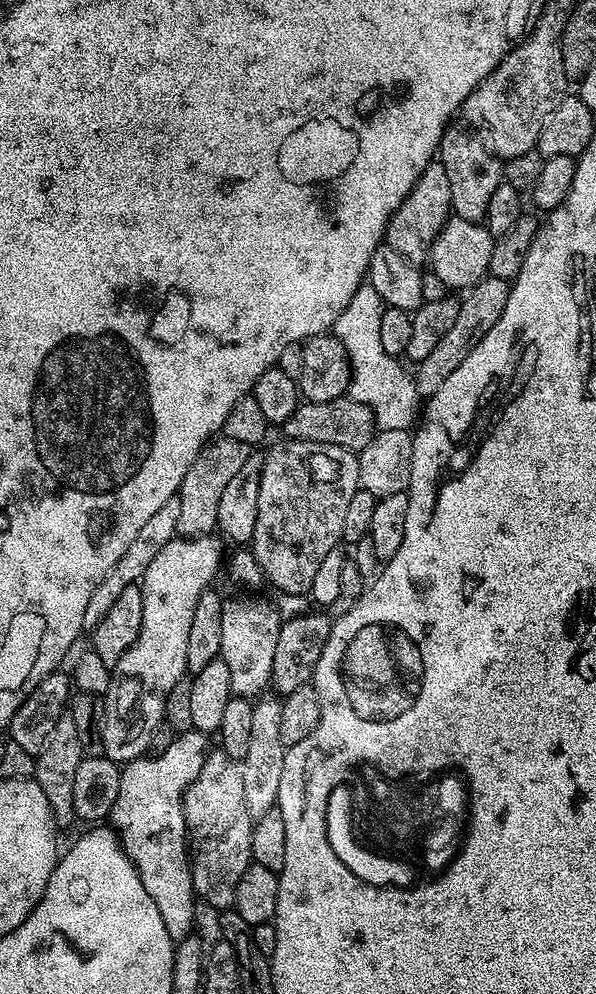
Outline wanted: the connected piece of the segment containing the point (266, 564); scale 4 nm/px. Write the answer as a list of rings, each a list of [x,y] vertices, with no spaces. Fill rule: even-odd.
[[[285,439],[284,444],[276,444],[267,449],[262,466],[262,486],[258,486],[258,523],[254,526],[254,538],[250,545],[258,566],[262,566],[265,581],[277,588],[277,593],[289,596],[303,596],[322,558],[330,550],[338,547],[342,540],[342,521],[346,519],[346,509],[350,498],[354,498],[360,487],[360,465],[357,453],[351,448],[330,446],[322,442],[302,442]]]

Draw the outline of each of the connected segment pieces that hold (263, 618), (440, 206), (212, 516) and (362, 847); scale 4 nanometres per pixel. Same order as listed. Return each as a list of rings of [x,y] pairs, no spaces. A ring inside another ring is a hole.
[[[256,594],[240,595],[244,596],[225,599],[222,606],[222,646],[219,659],[224,660],[230,669],[233,693],[240,698],[256,698],[271,685],[271,666],[282,617],[275,603],[267,604],[259,600]]]
[[[439,162],[430,163],[424,173],[416,179],[416,185],[410,190],[402,206],[398,206],[398,210],[388,220],[387,247],[398,250],[398,254],[402,254],[402,258],[407,260],[427,261],[432,251],[432,243],[436,241],[436,235],[444,229],[445,222],[452,215],[450,181],[446,178],[446,170]]]
[[[221,435],[200,449],[198,458],[186,470],[186,478],[182,478],[178,499],[177,533],[181,537],[191,538],[211,533],[216,528],[218,518],[218,501],[222,499],[222,490],[230,483],[230,478],[242,470],[242,462],[246,462],[250,445],[246,442],[234,442],[234,438]]]
[[[364,764],[364,773],[360,773],[360,770],[356,766],[347,769],[346,778],[341,779],[332,790],[326,826],[330,846],[334,846],[334,854],[346,861],[350,870],[360,872],[368,864],[368,852],[373,851],[372,868],[376,873],[371,873],[371,882],[374,886],[386,886],[390,883],[390,876],[384,873],[388,868],[388,856],[384,851],[387,850],[388,844],[395,842],[395,832],[401,832],[406,839],[416,843],[420,853],[416,856],[416,873],[406,873],[398,880],[399,887],[420,888],[420,884],[436,884],[437,878],[446,874],[452,860],[464,856],[464,840],[472,840],[471,828],[472,824],[476,824],[476,800],[472,800],[472,776],[468,776],[468,768],[464,768],[464,764],[455,764],[438,770],[433,779],[436,781],[425,788],[420,784],[414,785],[413,788],[404,788],[399,772],[388,772],[388,780],[383,780],[380,777],[383,775],[374,764]],[[391,800],[401,800],[401,804],[392,805]],[[431,808],[436,808],[437,814],[440,815],[440,836],[423,832],[424,820],[416,816],[420,811],[428,812]],[[351,828],[357,828],[360,833],[357,834],[356,840],[348,844],[348,831]]]

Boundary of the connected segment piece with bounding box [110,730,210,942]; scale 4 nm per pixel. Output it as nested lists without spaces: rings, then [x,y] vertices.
[[[181,732],[162,754],[156,757],[145,754],[138,760],[127,761],[120,770],[118,798],[110,817],[111,827],[118,833],[120,845],[138,870],[142,886],[146,886],[146,894],[154,898],[154,906],[158,906],[158,914],[162,914],[162,922],[166,922],[166,930],[174,942],[185,940],[194,932],[192,923],[196,920],[198,897],[192,885],[188,827],[184,821],[184,789],[194,782],[194,778],[198,778],[198,770],[202,770],[204,759],[210,751],[208,740],[209,737],[203,732]]]

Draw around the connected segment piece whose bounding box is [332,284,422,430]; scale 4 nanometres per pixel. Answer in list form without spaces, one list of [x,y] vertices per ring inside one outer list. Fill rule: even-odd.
[[[363,284],[347,304],[346,310],[335,320],[332,332],[346,349],[351,362],[352,378],[347,391],[351,399],[371,409],[379,429],[410,430],[417,421],[422,400],[417,394],[413,375],[406,372],[397,357],[386,354],[382,347],[379,329],[385,307],[378,290],[372,285]]]

